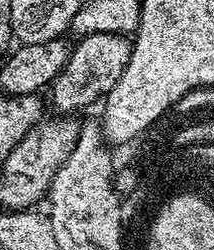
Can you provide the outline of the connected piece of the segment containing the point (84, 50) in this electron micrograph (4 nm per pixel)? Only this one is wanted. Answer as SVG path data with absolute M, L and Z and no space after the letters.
M105 32L82 35L76 42L79 43L71 46L71 55L62 72L53 79L49 87L51 102L59 112L83 110L90 102L98 103L106 96L113 88L113 84L121 80L121 72L125 72L125 64L129 64L133 45L130 37Z

